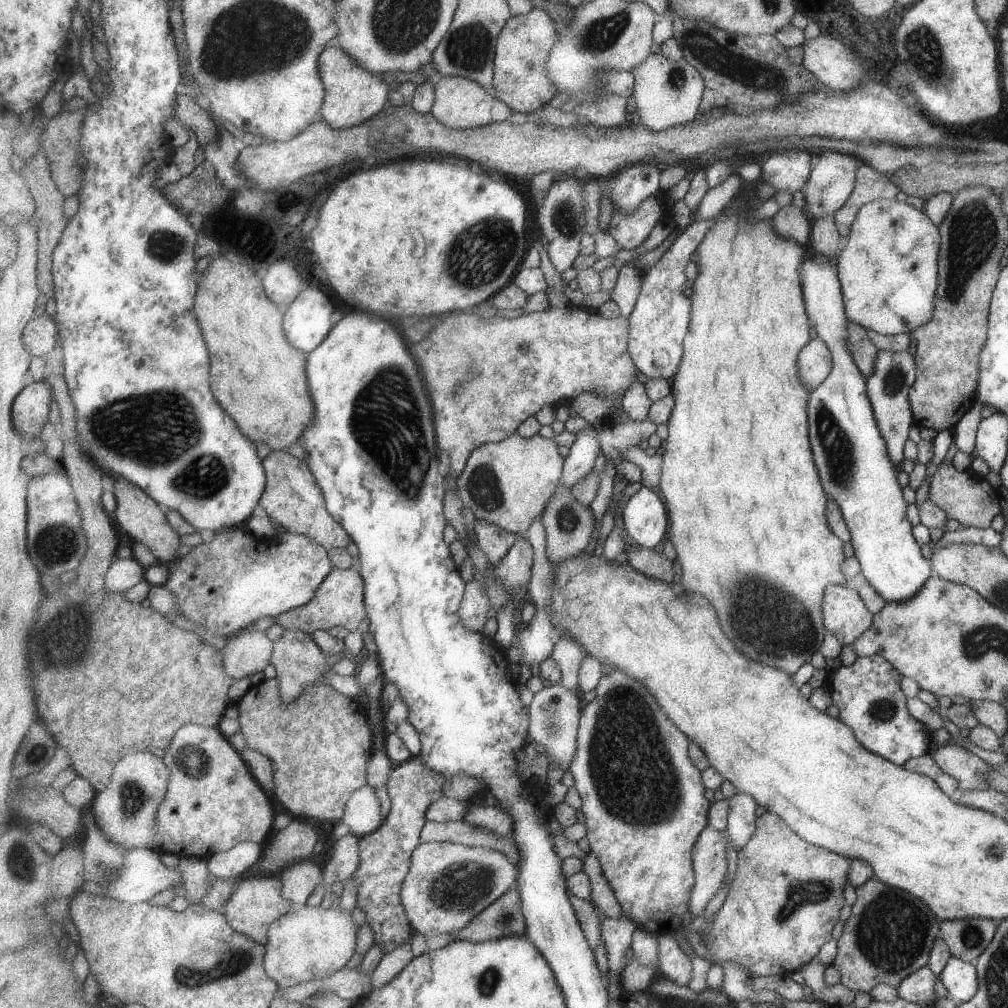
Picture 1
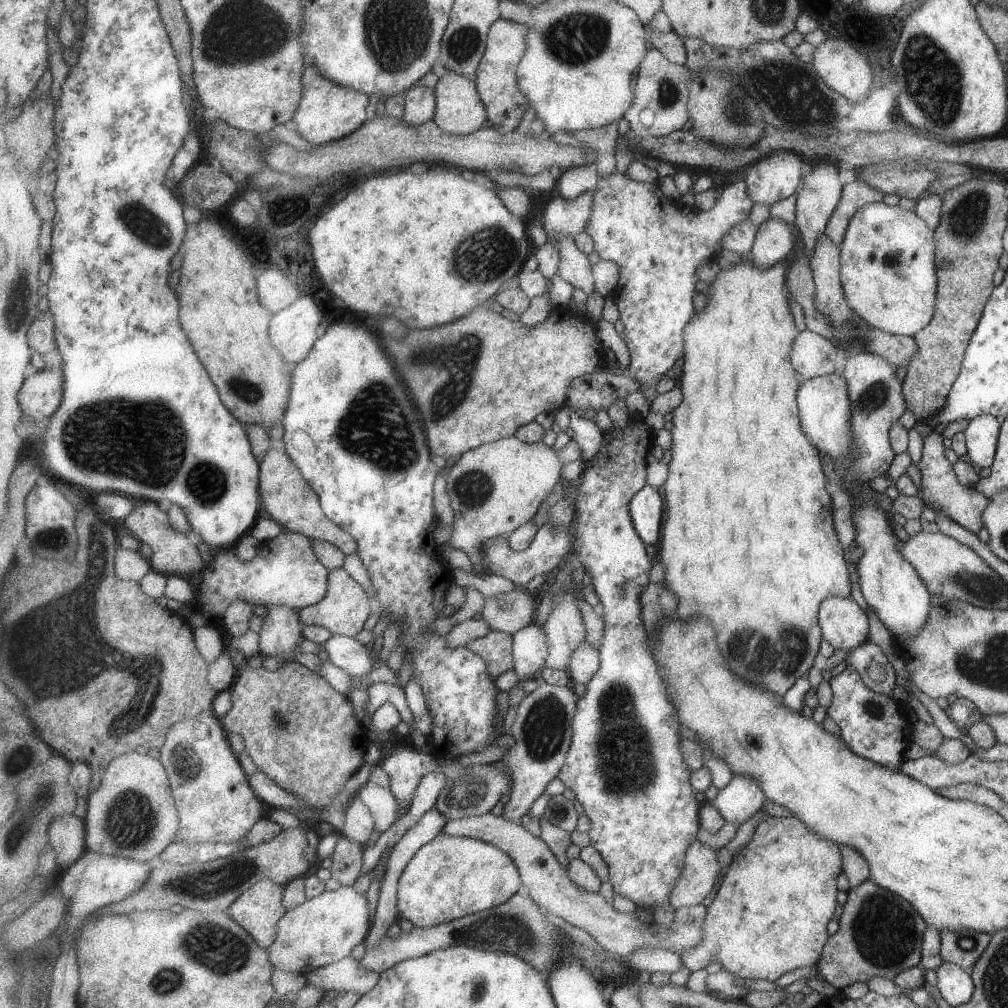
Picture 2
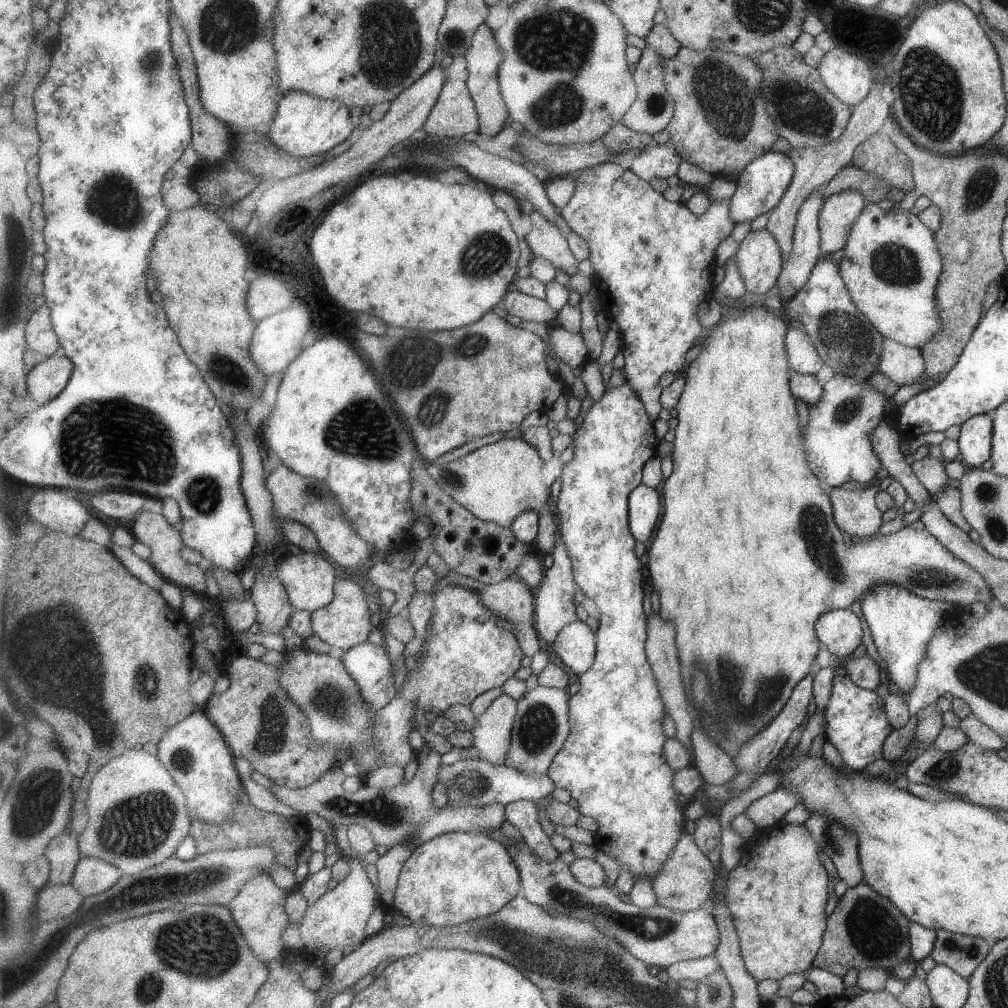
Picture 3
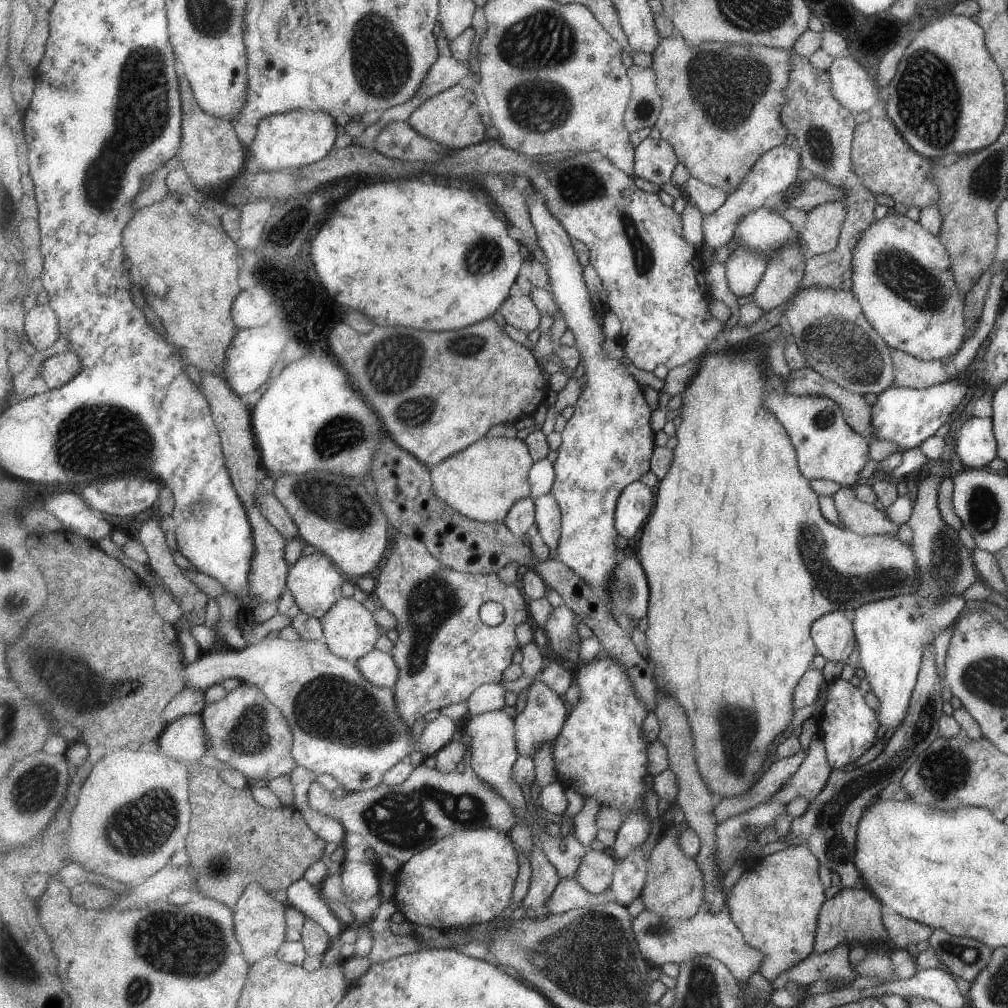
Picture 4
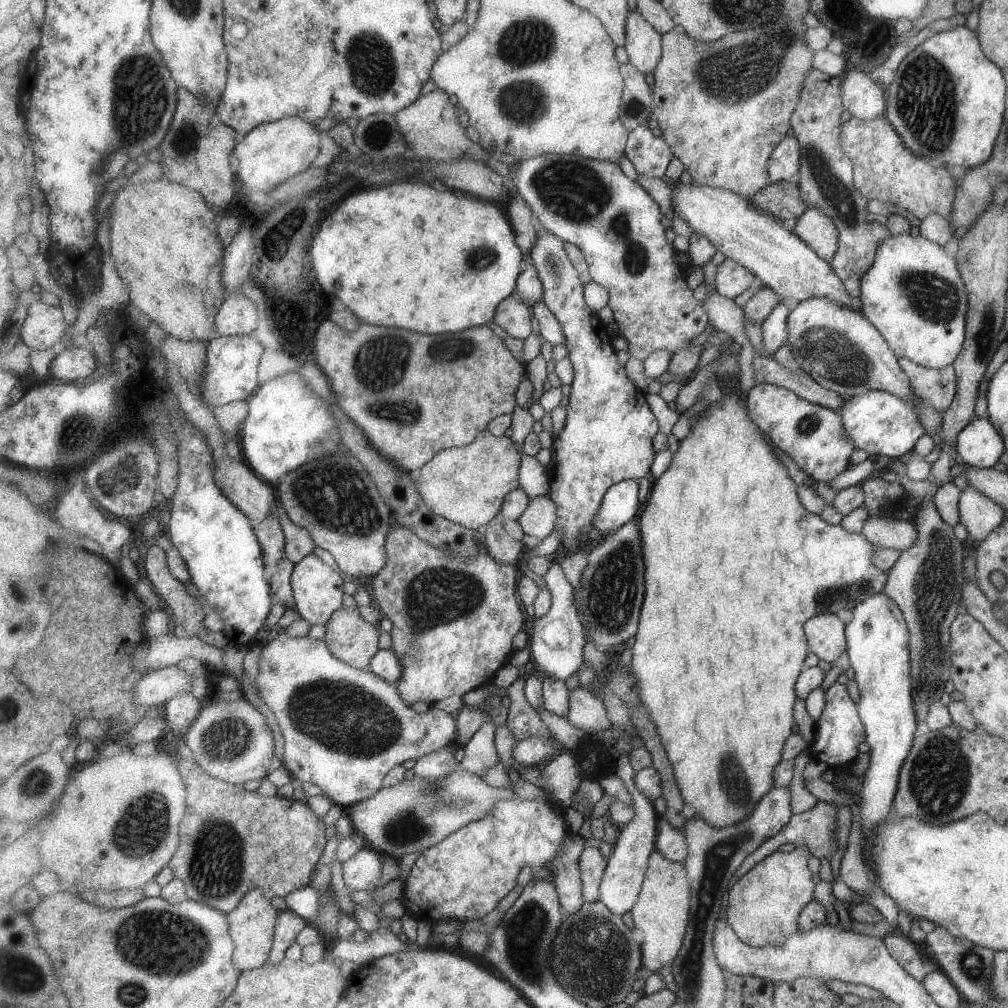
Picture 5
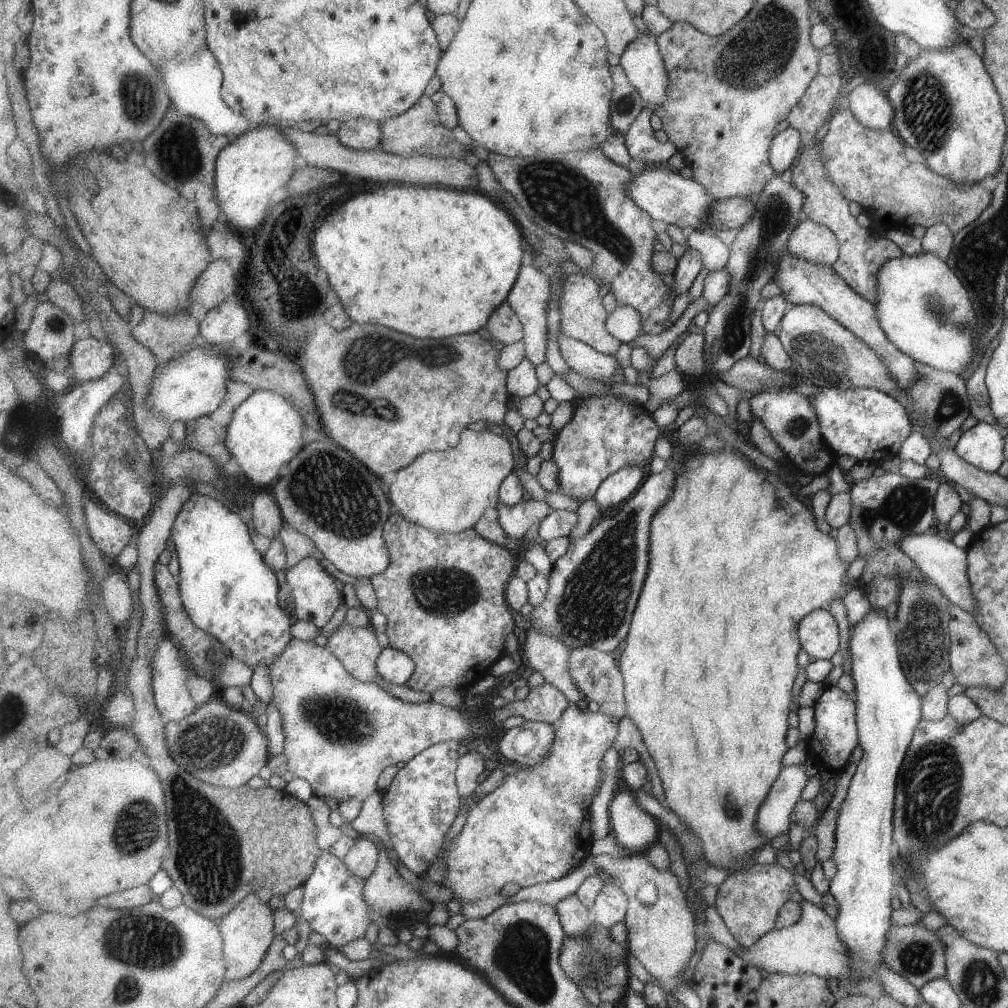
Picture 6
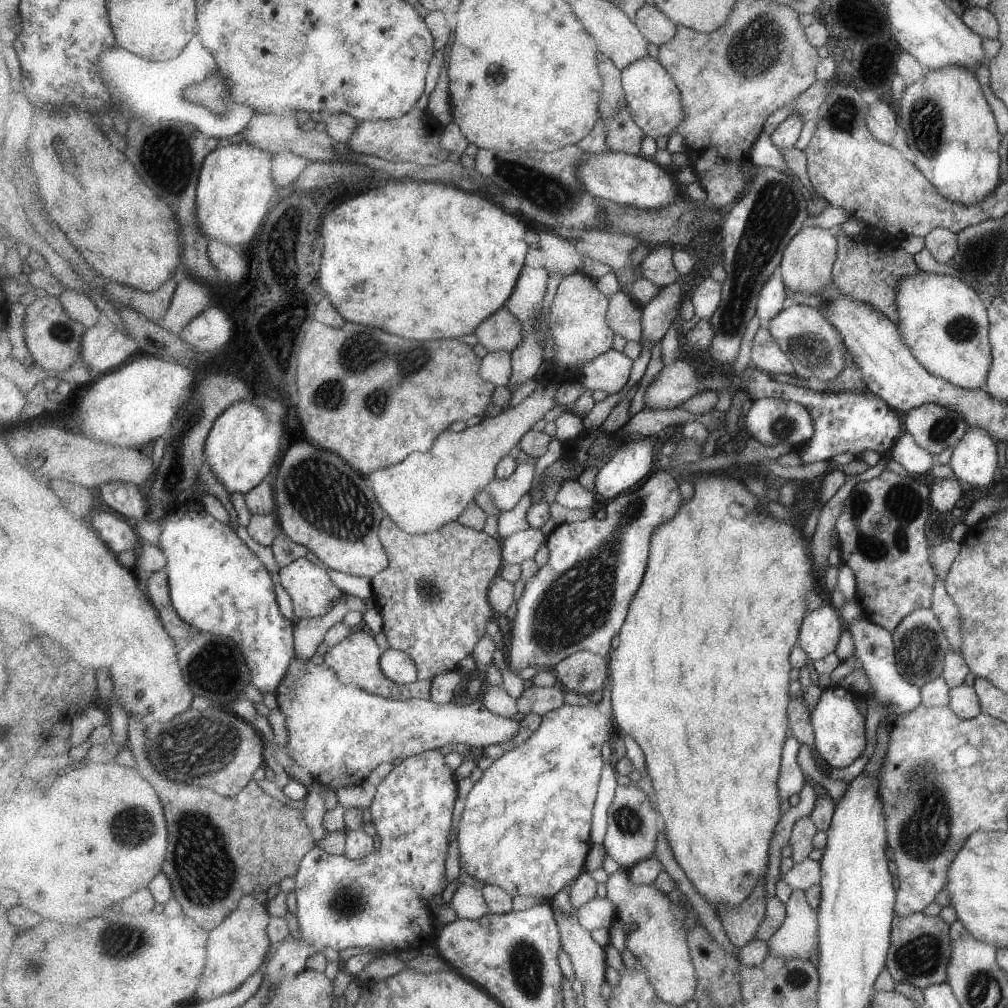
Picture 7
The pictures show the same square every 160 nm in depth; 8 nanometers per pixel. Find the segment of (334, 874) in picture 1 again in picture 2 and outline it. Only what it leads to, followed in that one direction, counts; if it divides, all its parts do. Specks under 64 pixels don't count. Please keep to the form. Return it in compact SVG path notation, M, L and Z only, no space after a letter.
M341 836L328 860L331 876L341 885L352 885L362 874L365 847L349 837Z

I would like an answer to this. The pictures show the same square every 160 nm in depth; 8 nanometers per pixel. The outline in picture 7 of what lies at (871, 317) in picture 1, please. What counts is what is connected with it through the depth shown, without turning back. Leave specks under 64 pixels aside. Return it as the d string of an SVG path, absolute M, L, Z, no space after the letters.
M917 271L905 275L896 288L896 308L898 321L896 327L904 338L911 353L933 376L941 377L949 384L962 389L981 388L987 378L991 364L991 346L988 339L988 313L979 296L957 276Z

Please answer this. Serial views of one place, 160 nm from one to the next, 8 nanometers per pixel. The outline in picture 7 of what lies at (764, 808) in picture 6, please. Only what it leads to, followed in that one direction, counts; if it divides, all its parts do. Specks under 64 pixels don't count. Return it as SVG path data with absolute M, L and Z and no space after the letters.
M789 737L785 746L783 746L782 769L778 778L781 801L789 800L803 786L805 777L796 761L796 754L800 745L800 742L795 737Z

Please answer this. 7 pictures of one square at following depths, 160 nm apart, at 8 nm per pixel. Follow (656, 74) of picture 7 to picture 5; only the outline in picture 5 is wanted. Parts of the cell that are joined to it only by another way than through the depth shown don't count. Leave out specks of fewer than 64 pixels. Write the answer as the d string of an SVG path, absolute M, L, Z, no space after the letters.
M637 9L628 16L625 48L629 62L645 74L655 72L664 55L663 35Z

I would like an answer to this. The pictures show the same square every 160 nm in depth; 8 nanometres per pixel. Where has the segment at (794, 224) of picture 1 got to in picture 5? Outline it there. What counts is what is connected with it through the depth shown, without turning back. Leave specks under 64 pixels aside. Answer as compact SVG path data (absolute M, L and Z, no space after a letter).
M725 258L719 265L715 277L715 288L719 294L734 299L745 290L758 284L756 274L746 266L739 264L735 259Z

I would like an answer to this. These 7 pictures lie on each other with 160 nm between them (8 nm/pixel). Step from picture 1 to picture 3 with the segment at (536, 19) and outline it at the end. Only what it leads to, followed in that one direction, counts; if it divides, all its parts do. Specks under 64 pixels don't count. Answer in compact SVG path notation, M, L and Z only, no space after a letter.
M483 23L473 37L472 45L465 58L468 62L469 80L466 81L480 118L480 133L485 136L497 136L510 122L510 110L500 89L498 68L501 66L505 53L496 41L495 31Z

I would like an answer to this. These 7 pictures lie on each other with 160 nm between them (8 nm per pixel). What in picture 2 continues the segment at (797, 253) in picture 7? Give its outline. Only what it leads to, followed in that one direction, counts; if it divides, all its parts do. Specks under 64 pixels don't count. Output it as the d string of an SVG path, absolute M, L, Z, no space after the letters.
M855 178L842 186L838 203L828 218L824 234L833 244L838 245L844 240L844 232L851 222L851 218L864 204L881 201L884 193L871 188L864 181Z

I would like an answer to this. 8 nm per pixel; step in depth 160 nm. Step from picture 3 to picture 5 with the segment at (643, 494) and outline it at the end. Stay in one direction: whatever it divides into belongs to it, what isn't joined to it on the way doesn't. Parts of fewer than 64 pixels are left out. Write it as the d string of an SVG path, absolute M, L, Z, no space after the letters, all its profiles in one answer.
M625 479L614 484L604 496L594 528L603 533L616 533L628 522L635 520L641 510L640 481Z

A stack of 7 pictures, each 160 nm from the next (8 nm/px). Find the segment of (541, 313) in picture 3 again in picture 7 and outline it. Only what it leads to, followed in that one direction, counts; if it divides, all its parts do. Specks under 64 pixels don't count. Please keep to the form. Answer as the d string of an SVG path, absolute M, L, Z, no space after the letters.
M505 306L484 320L475 334L489 352L509 351L512 353L524 339L524 326Z

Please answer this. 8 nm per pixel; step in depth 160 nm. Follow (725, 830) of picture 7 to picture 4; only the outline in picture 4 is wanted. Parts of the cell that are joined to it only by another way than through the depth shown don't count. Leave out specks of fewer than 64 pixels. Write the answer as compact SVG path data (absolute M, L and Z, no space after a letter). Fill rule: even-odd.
M751 347L741 356L727 353L726 350L708 354L701 362L700 369L692 383L683 392L681 417L676 437L678 444L674 449L674 459L665 478L656 489L656 506L645 525L644 532L635 543L637 556L645 566L651 584L651 606L648 614L651 626L645 631L647 636L648 661L654 666L656 684L659 691L673 694L687 710L689 720L693 722L694 745L696 759L712 793L718 799L743 794L755 785L755 776L767 762L767 752L771 742L787 730L793 720L792 700L796 684L805 671L811 667L811 660L816 655L816 643L811 637L811 626L820 616L833 611L855 611L862 604L886 599L895 595L911 595L918 587L918 566L913 556L912 545L897 539L895 535L857 535L843 528L835 528L829 524L817 504L815 492L809 488L809 482L799 474L796 463L796 449L792 437L789 436L784 424L765 404L765 370L766 358L759 349ZM761 682L761 690L755 692L755 698L749 698L745 692L745 684Z

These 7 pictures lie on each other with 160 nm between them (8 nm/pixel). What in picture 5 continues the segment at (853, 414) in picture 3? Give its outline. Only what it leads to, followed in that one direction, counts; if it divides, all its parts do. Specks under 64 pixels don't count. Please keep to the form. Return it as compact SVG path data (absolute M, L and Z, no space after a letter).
M769 383L756 384L747 394L747 405L752 421L813 481L830 483L847 469L849 452L853 452L854 446L837 411L810 403L785 387Z

